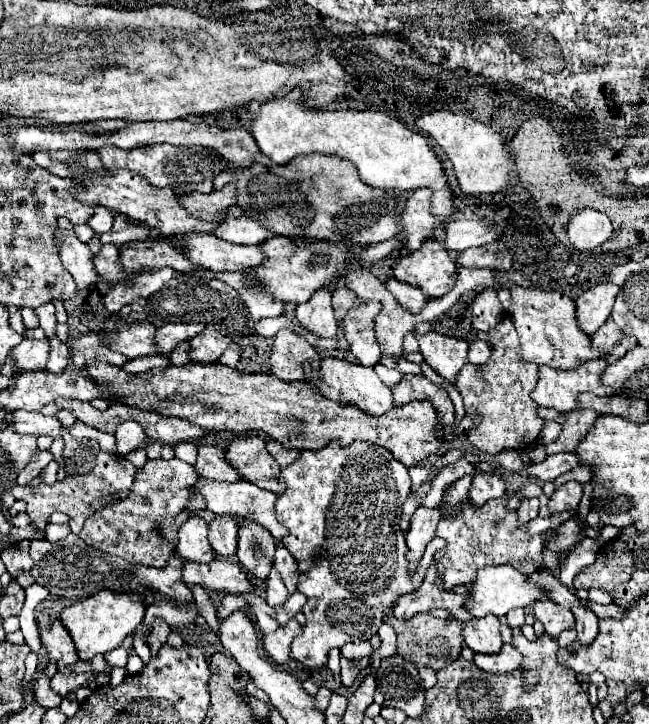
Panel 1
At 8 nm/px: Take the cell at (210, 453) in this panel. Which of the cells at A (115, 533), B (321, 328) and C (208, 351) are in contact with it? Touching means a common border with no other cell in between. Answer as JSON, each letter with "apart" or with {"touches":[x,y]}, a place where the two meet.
{"A":{"touches":[196,472]},"B":"apart","C":"apart"}

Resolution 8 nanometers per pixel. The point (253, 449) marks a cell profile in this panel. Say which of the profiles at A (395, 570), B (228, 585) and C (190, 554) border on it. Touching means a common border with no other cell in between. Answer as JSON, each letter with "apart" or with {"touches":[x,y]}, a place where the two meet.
{"A":{"touches":[282,481]},"B":"apart","C":"apart"}

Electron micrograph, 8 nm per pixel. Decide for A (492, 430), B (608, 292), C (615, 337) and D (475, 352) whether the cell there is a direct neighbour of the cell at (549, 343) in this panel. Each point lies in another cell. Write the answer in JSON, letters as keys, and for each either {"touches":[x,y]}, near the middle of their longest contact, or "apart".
{"A":{"touches":[519,343]},"B":{"touches":[577,321]},"C":{"touches":[595,347]},"D":"apart"}

